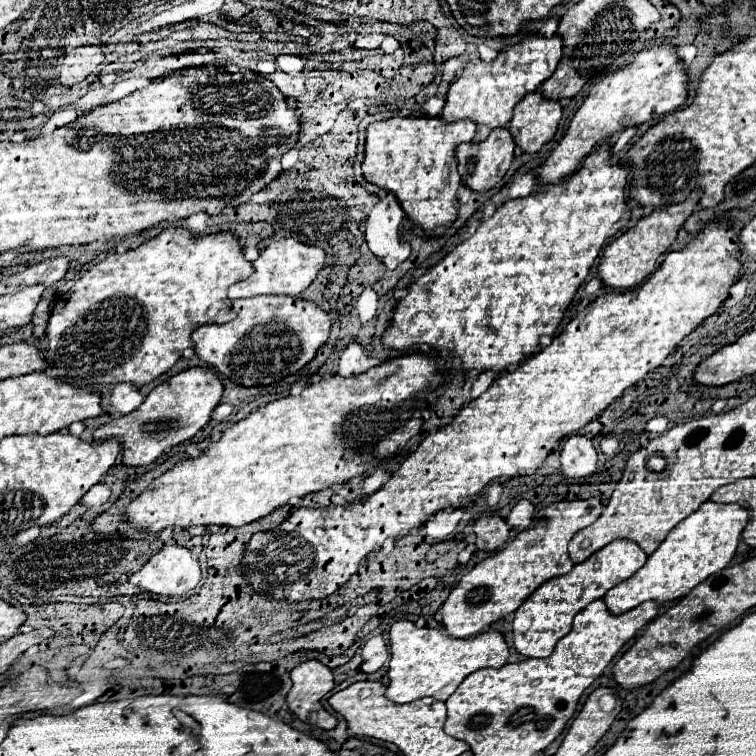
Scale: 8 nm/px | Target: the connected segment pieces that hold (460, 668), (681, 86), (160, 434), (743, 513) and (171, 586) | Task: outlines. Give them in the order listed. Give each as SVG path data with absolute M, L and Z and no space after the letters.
M401 619L391 625L391 661L389 661L389 687L385 697L393 703L407 703L421 697L435 697L447 701L447 697L461 685L461 681L483 667L503 667L509 659L509 647L499 631L485 631L475 637L455 639L431 627L417 627L415 623Z
M651 45L651 49L641 51L631 65L607 75L589 91L587 99L577 109L563 139L559 141L559 147L555 147L553 153L539 165L537 181L541 185L557 185L573 175L581 161L593 151L593 147L599 147L605 137L649 121L659 121L661 117L673 113L685 105L685 83L687 71L679 63L673 45Z
M191 367L173 375L171 379L157 385L129 415L123 415L107 425L95 429L95 441L119 439L123 447L123 463L125 465L149 465L171 445L179 445L191 439L199 429L209 423L209 417L223 395L223 385L217 373L209 367Z
M705 501L695 513L691 513L669 531L665 541L657 547L653 555L649 555L647 563L633 577L607 591L607 595L603 597L607 609L611 613L625 613L649 599L663 603L685 597L695 585L705 581L709 575L719 573L733 559L737 543L741 539L741 531L745 529L747 521L747 509L739 505Z
M171 545L155 553L137 573L129 577L133 585L157 595L187 595L197 587L201 569L197 557L187 547Z

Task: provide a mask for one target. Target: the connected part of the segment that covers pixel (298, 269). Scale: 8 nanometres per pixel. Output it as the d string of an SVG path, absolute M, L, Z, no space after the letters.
M293 237L287 239L275 239L269 243L261 253L259 259L253 261L253 275L243 279L241 283L235 283L227 289L229 299L239 297L257 297L257 295L299 295L305 287L311 285L311 281L317 277L317 273L323 269L325 263L325 251L319 247L305 245Z

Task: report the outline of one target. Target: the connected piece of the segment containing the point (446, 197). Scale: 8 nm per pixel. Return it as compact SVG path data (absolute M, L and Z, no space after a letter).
M391 117L367 127L363 175L367 181L391 191L405 207L407 217L433 235L443 235L455 221L459 173L455 147L475 137L477 125L471 119L447 123L441 117Z

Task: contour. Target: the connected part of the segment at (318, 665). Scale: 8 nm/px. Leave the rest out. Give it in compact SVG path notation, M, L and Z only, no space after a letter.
M305 661L291 671L293 687L287 695L289 709L305 723L321 729L335 729L337 717L325 711L321 705L323 695L327 695L333 683L333 671L321 661Z

